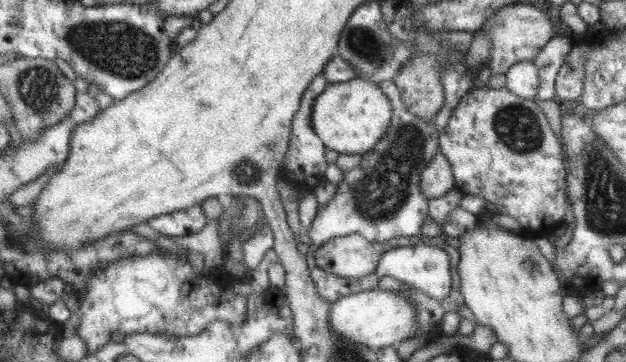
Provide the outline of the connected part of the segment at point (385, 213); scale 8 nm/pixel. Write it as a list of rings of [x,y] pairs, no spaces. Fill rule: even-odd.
[[[452,55],[443,56],[444,65],[439,71],[443,87],[443,104],[430,123],[424,123],[418,117],[410,115],[400,101],[400,94],[392,81],[379,81],[377,86],[389,99],[392,115],[386,133],[374,147],[361,154],[361,162],[350,171],[343,172],[332,199],[326,205],[317,208],[311,222],[308,237],[311,245],[305,255],[309,277],[316,286],[318,297],[334,303],[340,297],[360,293],[378,285],[380,277],[360,277],[348,279],[337,277],[324,271],[315,263],[315,252],[334,237],[348,234],[360,234],[370,243],[384,243],[398,237],[414,237],[421,234],[420,225],[427,216],[427,200],[418,189],[419,175],[430,163],[438,149],[438,135],[446,127],[448,118],[460,98],[472,87],[475,75],[466,68],[464,59],[452,62]]]

